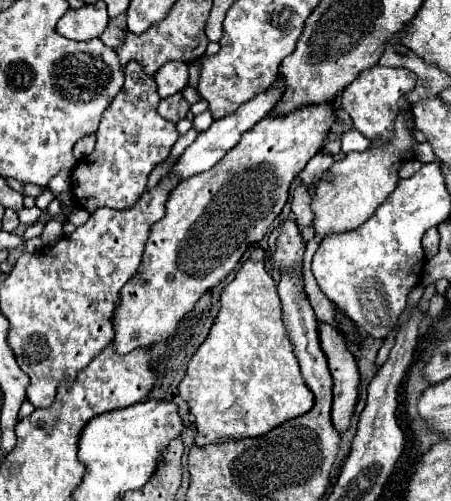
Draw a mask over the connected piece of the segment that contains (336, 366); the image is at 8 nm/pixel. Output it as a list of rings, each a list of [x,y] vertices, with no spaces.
[[[320,324],[318,334],[320,334],[322,352],[328,358],[328,368],[334,380],[332,424],[340,434],[344,434],[350,428],[350,418],[354,414],[360,396],[360,372],[354,356],[346,350],[344,340],[332,326]]]

